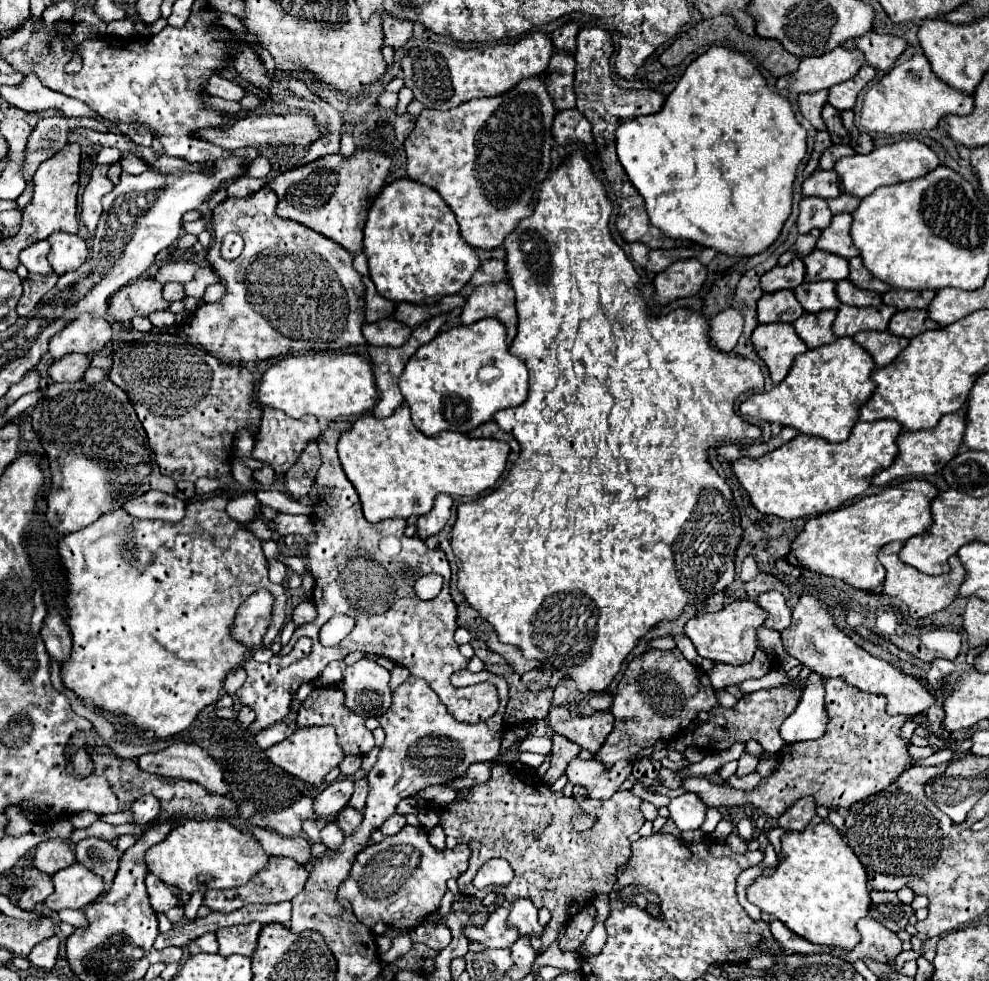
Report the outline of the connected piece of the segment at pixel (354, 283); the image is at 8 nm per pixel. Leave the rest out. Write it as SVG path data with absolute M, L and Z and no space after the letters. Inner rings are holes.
M260 189L248 197L228 197L212 215L214 243L206 251L206 261L212 265L218 281L226 287L224 297L212 305L200 305L188 313L182 323L182 331L206 349L206 353L218 357L222 363L232 361L264 361L278 355L294 353L322 353L340 351L350 345L364 345L364 283L360 273L352 267L350 253L324 235L302 227L300 223L280 218L275 209L277 196L270 189ZM236 231L244 239L244 251L236 261L224 261L220 257L220 241L226 233Z

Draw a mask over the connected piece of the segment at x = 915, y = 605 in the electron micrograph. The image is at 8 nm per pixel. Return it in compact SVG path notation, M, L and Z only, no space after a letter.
M894 541L894 543L884 545L884 547L880 549L880 553L878 553L880 563L882 563L882 565L886 567L886 571L888 571L888 573L886 573L886 581L884 581L884 593L902 599L902 601L908 605L908 609L910 609L910 617L914 617L914 619L928 617L928 615L932 615L932 613L936 613L936 611L946 609L946 607L958 597L958 587L962 585L964 575L966 575L966 571L964 571L964 567L962 567L962 563L958 561L958 557L956 557L956 555L950 557L950 571L948 571L948 573L934 577L934 575L924 575L924 573L920 573L918 569L902 563L900 557L898 557L898 551L900 551L900 549L902 549L902 543Z

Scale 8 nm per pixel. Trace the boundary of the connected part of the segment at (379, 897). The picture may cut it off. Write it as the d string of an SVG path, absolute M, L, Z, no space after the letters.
M406 825L400 833L384 837L382 843L372 843L358 853L358 857L352 865L350 877L338 889L338 897L348 899L352 903L352 909L354 909L354 915L358 917L358 921L368 925L370 929L378 921L382 921L388 927L414 929L416 925L412 925L412 923L422 923L426 919L426 915L438 911L440 901L446 893L446 881L458 879L468 869L468 859L470 859L470 847L468 845L460 843L454 849L438 851L428 843L428 833L424 829Z

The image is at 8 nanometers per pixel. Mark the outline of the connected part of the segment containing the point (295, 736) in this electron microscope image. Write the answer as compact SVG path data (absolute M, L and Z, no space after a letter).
M306 727L306 729L296 729L296 733L292 733L286 741L270 747L266 751L266 757L278 765L280 769L284 769L286 773L310 783L310 785L318 785L324 781L324 777L340 765L340 761L346 757L342 753L342 747L336 741L336 733L334 727Z

